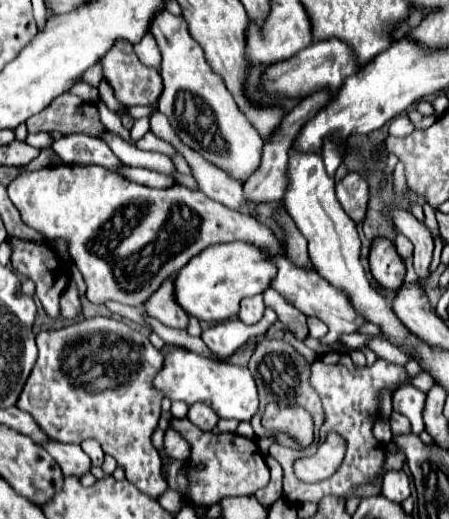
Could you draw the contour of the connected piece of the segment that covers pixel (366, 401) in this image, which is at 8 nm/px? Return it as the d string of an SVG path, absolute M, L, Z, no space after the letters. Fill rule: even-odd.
M328 353L318 357L310 367L310 385L316 389L316 393L322 399L326 423L322 425L322 435L328 435L330 431L338 431L340 437L346 441L346 455L338 471L318 483L304 483L294 475L294 461L300 457L306 457L304 451L288 449L282 445L272 445L268 451L270 455L282 465L284 469L284 495L292 503L318 503L322 497L328 495L346 495L354 489L354 485L372 481L384 465L384 449L378 449L380 443L372 435L372 425L376 423L376 411L378 411L378 391L388 385L406 385L410 375L404 371L402 365L376 361L372 367L354 367L348 355L340 353Z

